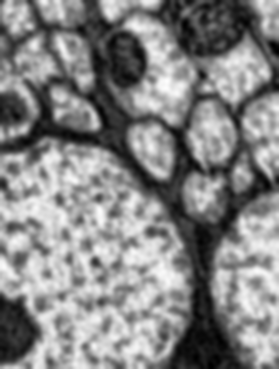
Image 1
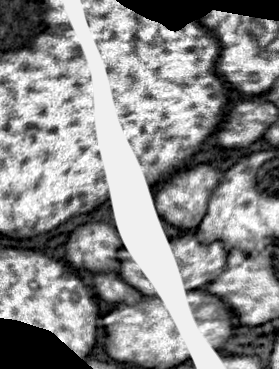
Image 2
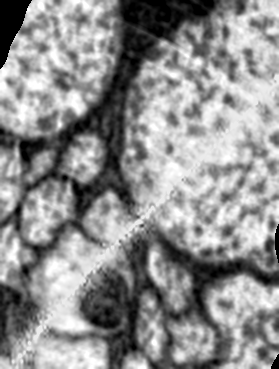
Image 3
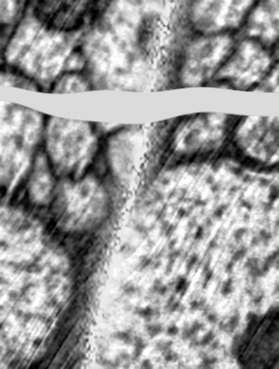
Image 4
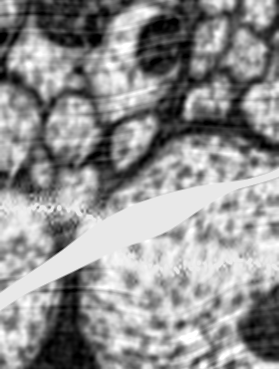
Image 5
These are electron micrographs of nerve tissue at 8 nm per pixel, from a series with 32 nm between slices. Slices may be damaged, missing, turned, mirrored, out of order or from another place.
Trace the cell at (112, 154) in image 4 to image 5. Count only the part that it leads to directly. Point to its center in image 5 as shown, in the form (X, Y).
(130, 140)

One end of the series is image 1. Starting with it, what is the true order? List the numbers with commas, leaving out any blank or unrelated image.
1, 4, 5, 3, 2

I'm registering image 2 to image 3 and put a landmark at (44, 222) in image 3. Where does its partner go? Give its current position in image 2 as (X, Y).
(200, 261)

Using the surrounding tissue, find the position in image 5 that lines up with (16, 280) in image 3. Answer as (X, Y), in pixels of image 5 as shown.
(73, 55)

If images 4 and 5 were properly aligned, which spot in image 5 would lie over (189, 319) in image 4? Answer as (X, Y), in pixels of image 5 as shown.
(194, 309)

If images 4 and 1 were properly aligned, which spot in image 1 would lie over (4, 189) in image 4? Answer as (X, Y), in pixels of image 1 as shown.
(277, 178)

